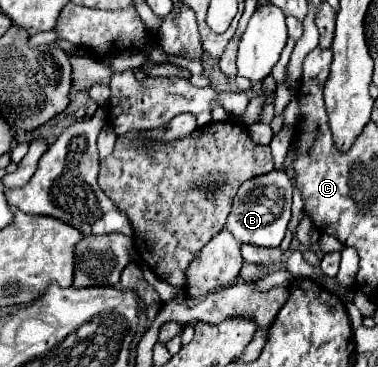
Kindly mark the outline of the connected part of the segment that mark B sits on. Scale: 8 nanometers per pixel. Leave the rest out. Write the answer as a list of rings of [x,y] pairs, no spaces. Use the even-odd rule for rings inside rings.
[[[284,169],[254,177],[240,185],[238,195],[234,197],[232,213],[226,223],[226,231],[230,231],[240,243],[252,243],[258,247],[278,247],[288,229],[290,207],[292,207],[292,181]]]

